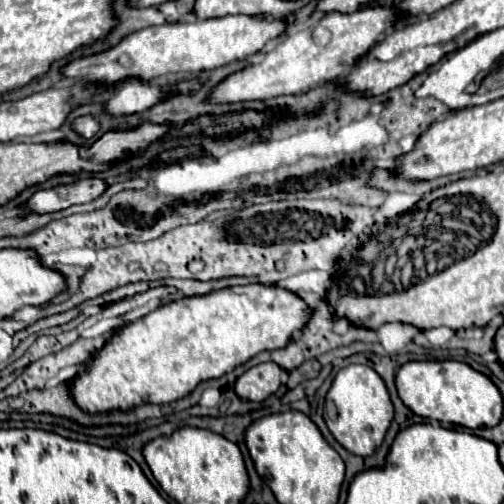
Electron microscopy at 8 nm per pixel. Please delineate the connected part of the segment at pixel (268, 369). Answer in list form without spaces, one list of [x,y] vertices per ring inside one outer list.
[[[261,363],[249,371],[245,371],[235,381],[235,393],[243,401],[265,401],[273,395],[281,385],[281,369],[275,363]]]

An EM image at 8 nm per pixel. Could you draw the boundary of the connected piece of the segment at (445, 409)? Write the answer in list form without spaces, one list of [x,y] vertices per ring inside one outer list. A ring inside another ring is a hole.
[[[409,361],[397,377],[401,401],[419,417],[455,423],[467,429],[495,427],[503,417],[503,399],[489,377],[459,361]]]

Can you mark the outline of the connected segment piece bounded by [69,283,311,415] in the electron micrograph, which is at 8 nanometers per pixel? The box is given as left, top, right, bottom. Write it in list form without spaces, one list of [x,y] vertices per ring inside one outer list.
[[[245,285],[245,287],[227,287],[219,291],[211,291],[201,297],[185,297],[173,303],[167,303],[137,321],[125,323],[119,327],[111,339],[103,343],[99,351],[95,351],[87,363],[79,369],[79,373],[69,383],[69,393],[73,403],[89,413],[101,415],[111,411],[129,411],[139,405],[163,405],[183,399],[191,393],[201,381],[219,379],[231,373],[237,365],[247,363],[261,351],[281,349],[291,341],[295,331],[301,331],[309,317],[307,305],[287,289],[271,287],[271,285]]]

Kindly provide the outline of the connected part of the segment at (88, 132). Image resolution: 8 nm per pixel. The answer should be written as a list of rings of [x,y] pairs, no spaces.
[[[83,115],[83,117],[77,117],[77,119],[71,121],[71,129],[73,129],[83,141],[91,141],[91,139],[95,139],[95,135],[99,133],[101,125],[99,125],[99,121],[97,121],[95,117]]]

